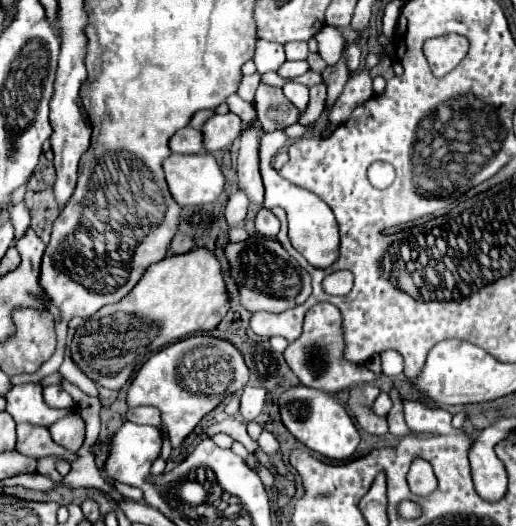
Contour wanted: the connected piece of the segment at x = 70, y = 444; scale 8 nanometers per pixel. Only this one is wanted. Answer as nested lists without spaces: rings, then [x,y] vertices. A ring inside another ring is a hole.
[[[73,412],[69,416],[63,416],[55,424],[51,424],[49,432],[55,444],[71,452],[77,452],[85,442],[85,420],[81,418],[81,414]]]

